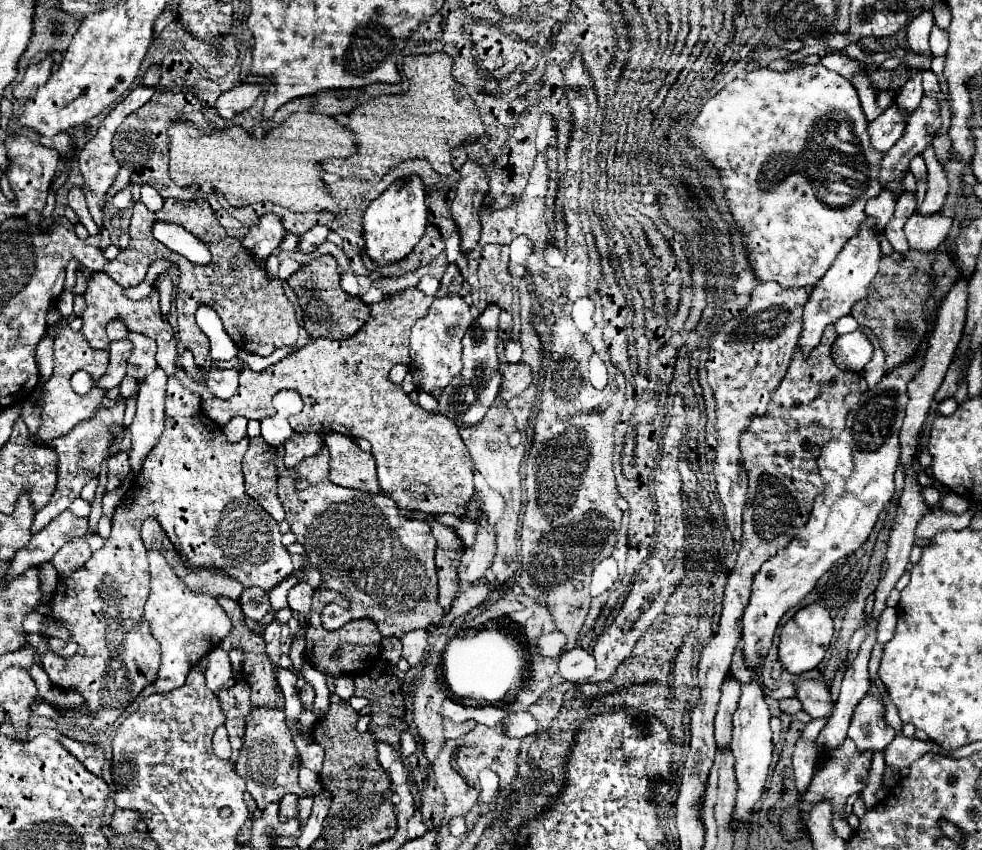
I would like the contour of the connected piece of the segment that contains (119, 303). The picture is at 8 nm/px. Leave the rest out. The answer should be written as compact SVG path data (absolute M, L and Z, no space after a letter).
M104 272L94 273L94 279L88 281L88 291L84 293L86 297L86 309L82 313L82 335L86 337L86 341L90 341L90 347L94 349L108 349L110 341L106 337L106 323L112 319L120 319L130 331L138 331L148 335L150 339L156 341L158 351L156 351L156 361L158 365L166 371L166 375L174 375L178 369L178 347L174 341L174 331L170 327L170 323L162 321L160 317L160 305L158 305L158 291L152 289L152 293L142 299L142 301L130 301L122 295L122 287L118 287L118 283L114 283L110 277Z

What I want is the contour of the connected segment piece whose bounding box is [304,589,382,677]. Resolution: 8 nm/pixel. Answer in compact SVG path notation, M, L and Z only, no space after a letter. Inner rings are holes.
M316 589L312 597L312 611L310 611L310 625L306 631L306 659L322 673L340 677L340 675L358 675L356 671L368 671L380 659L382 635L376 629L376 623L370 619L356 619L340 627L338 631L326 631L320 623L320 613L326 603L344 604L342 594L330 589ZM336 651L340 655L336 657Z

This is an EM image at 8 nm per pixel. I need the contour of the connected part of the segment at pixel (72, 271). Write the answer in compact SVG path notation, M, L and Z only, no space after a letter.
M71 260L69 261L67 268L66 268L66 281L64 290L73 288L76 284L76 270L81 263L78 260Z

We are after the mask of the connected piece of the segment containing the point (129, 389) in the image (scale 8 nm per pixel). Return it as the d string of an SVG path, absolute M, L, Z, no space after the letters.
M124 377L124 381L120 383L120 395L124 399L130 399L132 395L138 393L138 387L140 387L140 381L136 381L134 377Z

